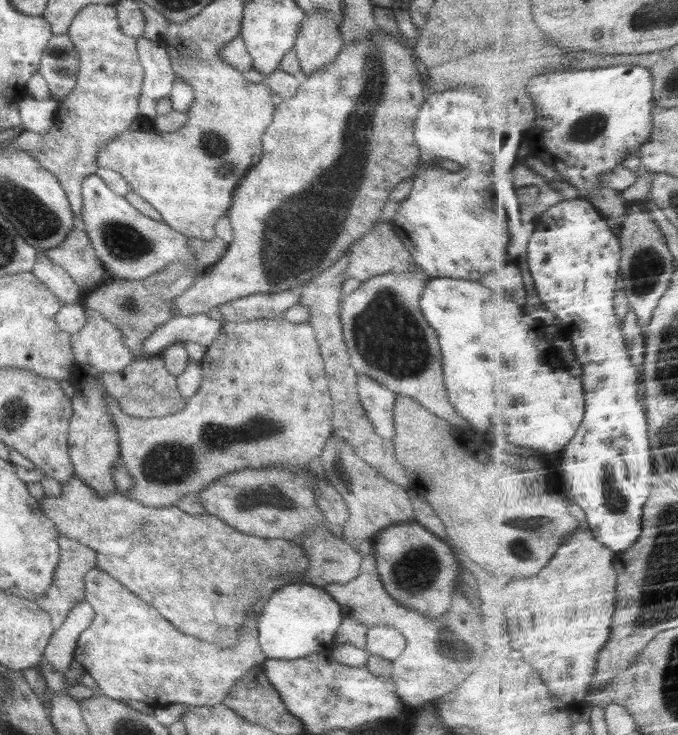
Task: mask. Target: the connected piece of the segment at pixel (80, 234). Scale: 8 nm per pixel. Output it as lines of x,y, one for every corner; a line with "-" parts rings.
82,227
74,228
56,248
46,250
50,261
61,266
83,294
96,289
106,268
98,260

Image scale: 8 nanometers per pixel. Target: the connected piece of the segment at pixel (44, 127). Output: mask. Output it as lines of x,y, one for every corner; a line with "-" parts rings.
24,98
17,103
20,124
26,130
47,134
55,123
58,115
58,106
54,100
34,100
34,98

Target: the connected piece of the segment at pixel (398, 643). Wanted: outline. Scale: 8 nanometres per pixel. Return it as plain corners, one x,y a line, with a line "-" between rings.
377,624
367,629
365,650
386,660
394,661
405,649
405,638
392,626

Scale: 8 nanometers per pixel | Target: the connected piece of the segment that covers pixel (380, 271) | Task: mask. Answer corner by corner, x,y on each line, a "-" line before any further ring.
376,222
362,239
353,242
350,252
349,263
343,275
345,278
357,278
361,283
370,280
373,276
384,275
388,272
404,274
415,266
411,254
402,244
402,239
397,236
397,229
390,222

